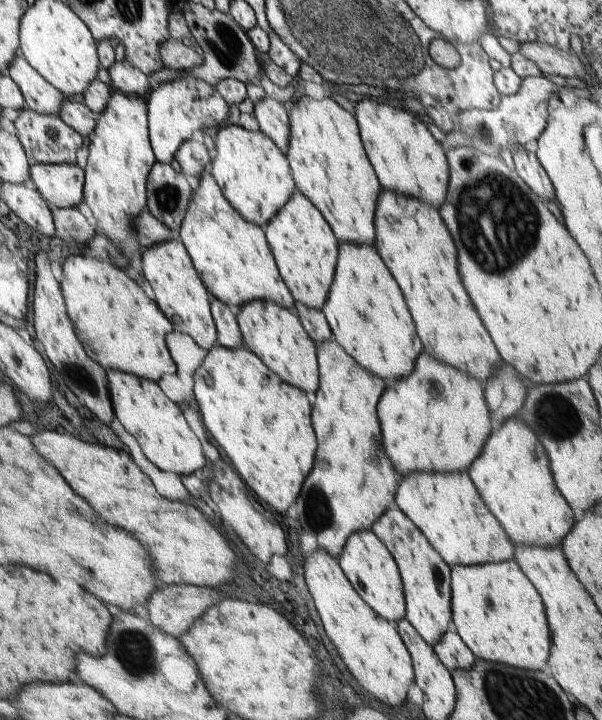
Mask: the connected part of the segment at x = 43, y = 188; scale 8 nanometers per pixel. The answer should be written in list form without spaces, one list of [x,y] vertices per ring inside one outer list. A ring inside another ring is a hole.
[[[77,163],[30,166],[30,178],[38,194],[53,208],[77,207],[82,202],[84,172]]]

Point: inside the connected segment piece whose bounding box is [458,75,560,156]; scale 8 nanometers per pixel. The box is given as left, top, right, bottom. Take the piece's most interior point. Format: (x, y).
(520, 118)

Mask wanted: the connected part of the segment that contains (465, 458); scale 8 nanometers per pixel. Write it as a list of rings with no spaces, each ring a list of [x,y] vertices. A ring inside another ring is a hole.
[[[444,362],[442,392],[432,386],[432,380],[424,382],[420,374],[412,372],[406,378],[388,382],[377,404],[377,416],[382,434],[382,447],[400,477],[410,472],[464,472],[478,458],[486,438],[493,431],[486,404],[485,384]]]

